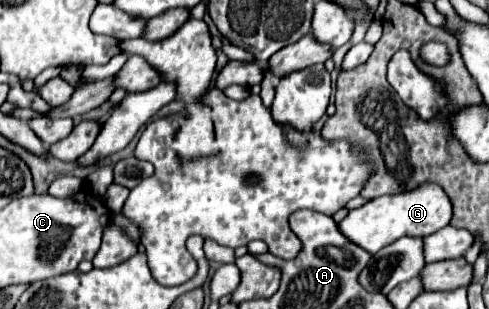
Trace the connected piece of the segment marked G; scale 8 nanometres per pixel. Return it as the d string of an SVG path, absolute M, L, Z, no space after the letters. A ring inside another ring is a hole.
M426 183L410 193L398 193L398 195L386 195L376 197L368 203L364 203L358 209L348 211L348 215L338 223L340 233L352 241L354 245L362 247L368 253L376 253L378 249L394 243L396 239L408 235L408 237L426 237L434 231L448 225L452 217L452 205L442 187L434 183Z

